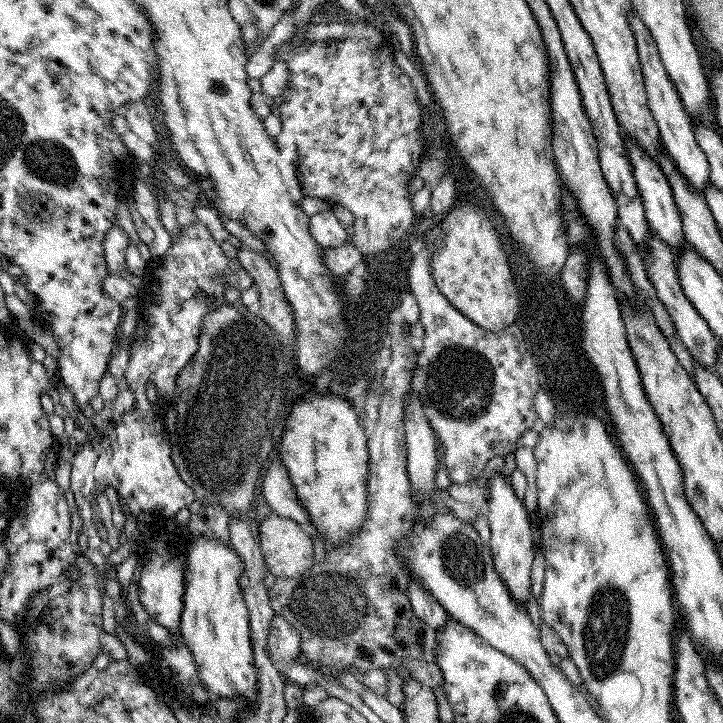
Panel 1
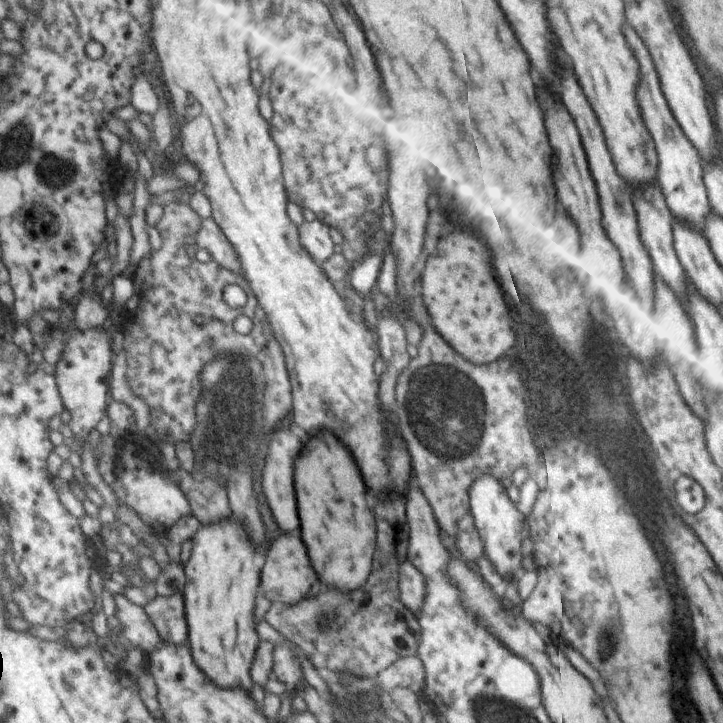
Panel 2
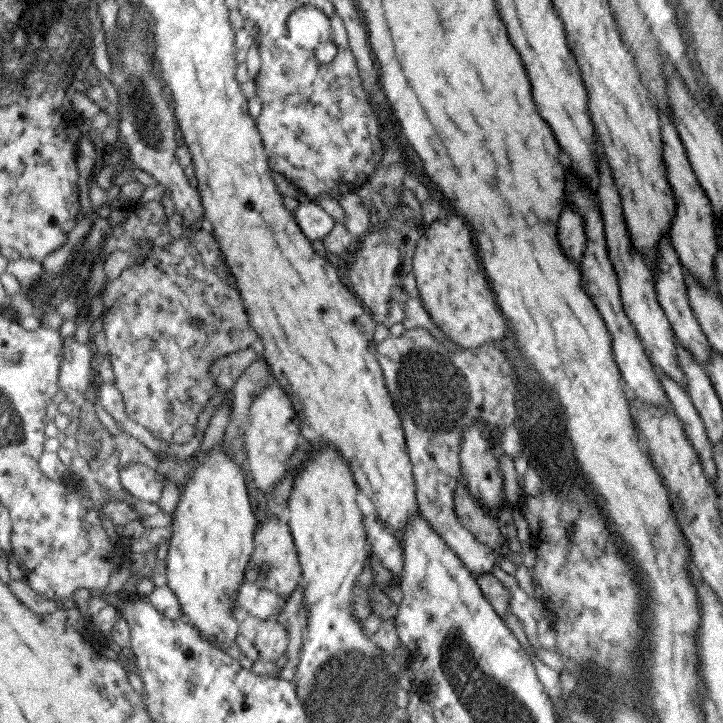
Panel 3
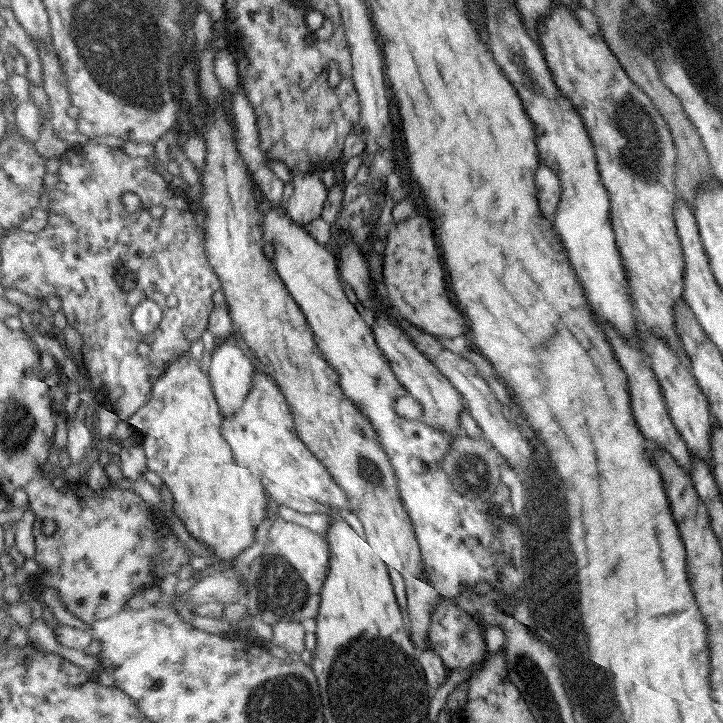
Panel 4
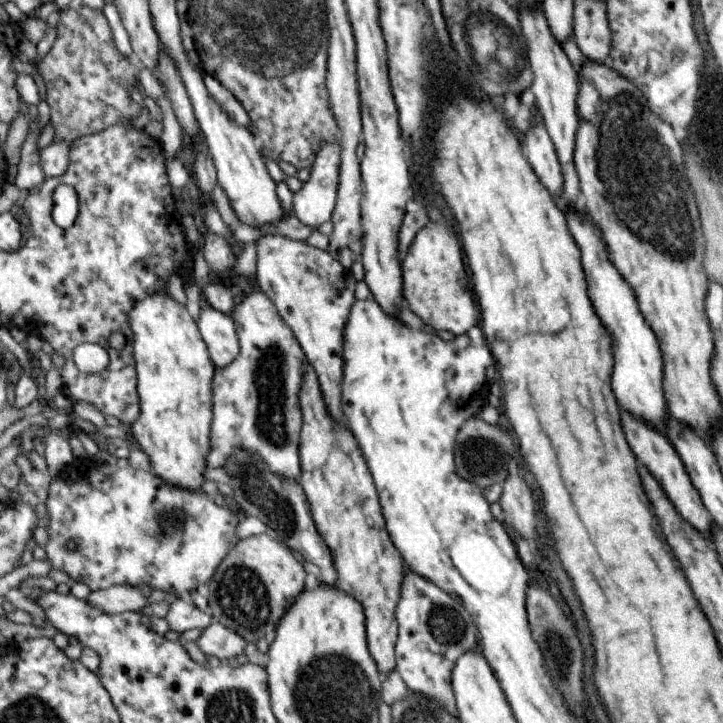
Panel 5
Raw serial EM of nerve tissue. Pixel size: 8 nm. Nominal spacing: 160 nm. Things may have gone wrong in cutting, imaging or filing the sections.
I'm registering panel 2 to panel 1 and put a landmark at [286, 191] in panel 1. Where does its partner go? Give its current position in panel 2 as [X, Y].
[271, 192]

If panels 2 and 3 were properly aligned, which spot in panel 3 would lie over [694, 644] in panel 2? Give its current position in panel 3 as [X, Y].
[691, 654]

